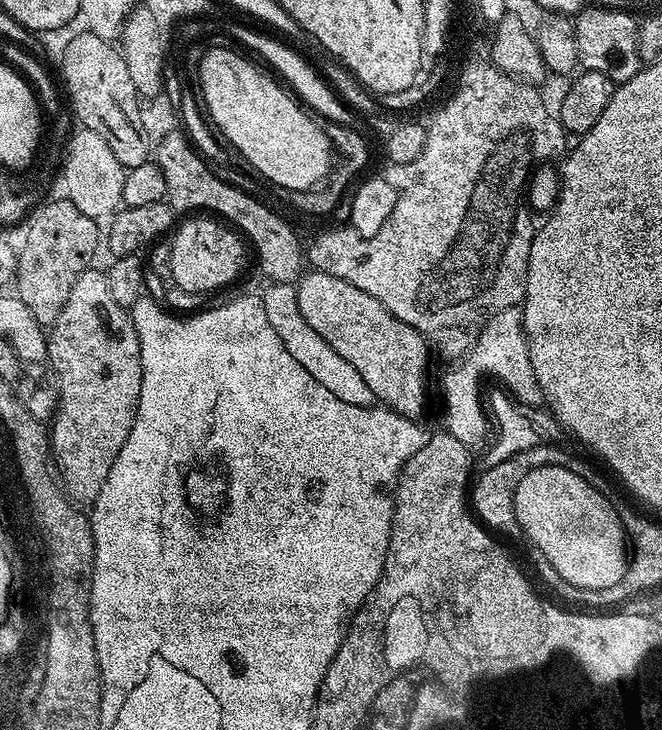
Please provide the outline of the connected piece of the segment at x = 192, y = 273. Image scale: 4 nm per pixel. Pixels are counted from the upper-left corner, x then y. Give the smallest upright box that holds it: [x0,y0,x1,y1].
[170,219,245,294]

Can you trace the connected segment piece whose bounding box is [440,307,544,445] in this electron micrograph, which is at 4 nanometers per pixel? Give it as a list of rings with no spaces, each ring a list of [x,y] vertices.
[[[514,307],[507,308],[505,312],[497,312],[479,332],[480,337],[477,338],[476,344],[474,340],[474,347],[463,359],[453,363],[456,365],[445,374],[444,381],[440,384],[441,390],[444,391],[444,424],[448,427],[447,435],[453,436],[461,445],[476,444],[488,432],[490,420],[482,403],[482,390],[480,394],[480,379],[483,376],[497,376],[501,380],[497,381],[521,405],[529,404],[530,407],[536,408],[544,404],[544,395],[530,366],[528,340],[524,337],[521,309]]]

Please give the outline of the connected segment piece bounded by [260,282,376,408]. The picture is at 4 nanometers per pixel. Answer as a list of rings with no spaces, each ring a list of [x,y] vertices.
[[[272,282],[266,286],[268,287],[260,294],[263,309],[266,310],[266,318],[269,319],[270,326],[277,331],[278,338],[281,339],[286,350],[305,367],[309,376],[314,379],[318,385],[317,389],[324,389],[328,396],[332,396],[332,400],[341,399],[342,402],[363,408],[373,407],[376,402],[373,391],[362,380],[358,370],[346,358],[343,358],[342,354],[338,354],[302,316],[298,308],[295,285]]]

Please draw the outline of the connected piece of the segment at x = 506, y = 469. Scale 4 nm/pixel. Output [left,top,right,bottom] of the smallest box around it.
[470,442,609,541]

